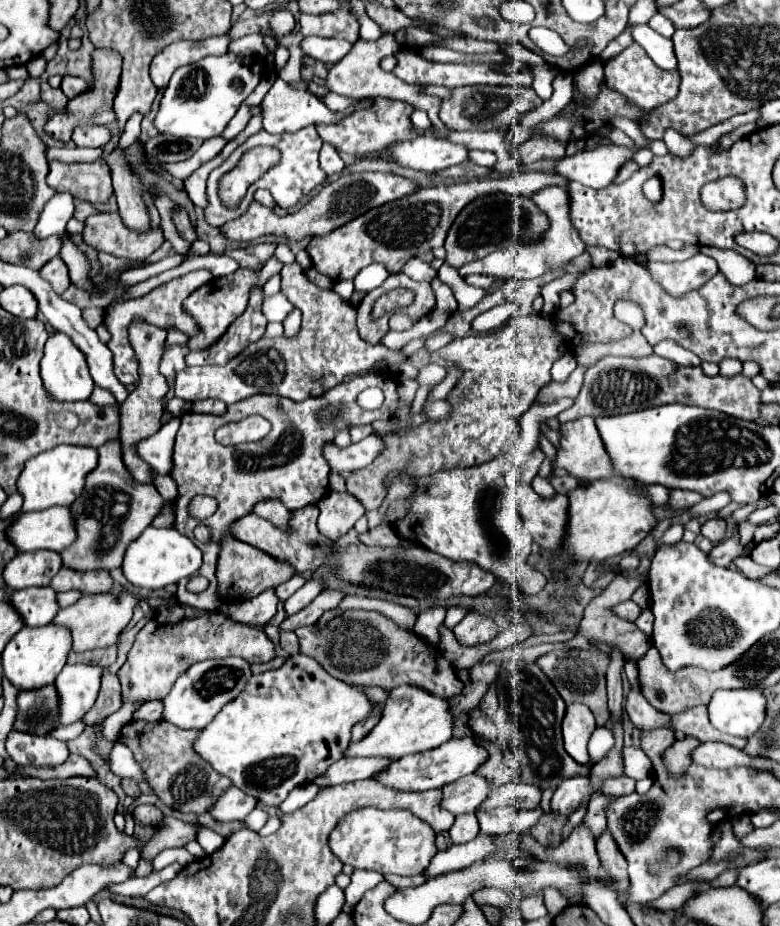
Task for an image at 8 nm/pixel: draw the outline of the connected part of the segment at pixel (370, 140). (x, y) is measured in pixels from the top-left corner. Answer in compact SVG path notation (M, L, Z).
M376 98L372 108L356 110L354 114L346 116L342 122L338 122L334 126L332 124L316 124L316 132L320 134L320 138L324 142L330 142L336 150L350 152L360 158L360 156L368 156L368 154L378 154L392 142L416 138L416 134L410 130L412 128L412 122L410 122L412 112L414 112L414 108L406 102Z

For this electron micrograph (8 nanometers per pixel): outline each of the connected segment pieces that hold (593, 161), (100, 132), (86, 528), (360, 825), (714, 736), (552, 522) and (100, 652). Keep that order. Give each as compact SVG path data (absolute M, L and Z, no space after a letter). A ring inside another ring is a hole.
M610 144L606 148L600 146L594 150L578 152L576 156L556 160L554 172L566 180L574 180L590 188L604 188L614 180L618 168L626 160L632 160L632 150Z
M78 126L72 132L72 142L76 146L98 148L108 140L108 130L104 126Z
M112 440L104 444L98 466L94 472L90 472L90 476L86 476L86 488L82 488L78 500L70 504L70 514L76 520L76 540L60 552L62 566L74 568L78 572L118 568L122 564L126 546L136 540L144 528L150 526L162 504L164 500L152 484L140 484L130 478L122 464L120 442Z
M362 808L346 814L330 834L330 848L342 860L342 864L350 864L352 868L370 868L382 874L400 874L414 876L422 874L430 864L432 856L438 852L434 844L434 830L404 810L376 810ZM340 824L348 824L342 828Z
M696 706L692 710L686 710L682 714L674 714L672 716L674 728L684 732L686 736L694 736L698 740L720 740L720 734L712 728L710 720L708 720L708 712L706 706Z
M524 480L516 490L524 528L540 548L554 552L564 538L568 496L555 494L550 498L542 498L532 490L530 482L532 480Z
M116 646L96 648L96 650L82 652L82 654L70 652L68 656L68 664L94 664L94 666L100 666L102 670L106 670L114 660L116 660Z

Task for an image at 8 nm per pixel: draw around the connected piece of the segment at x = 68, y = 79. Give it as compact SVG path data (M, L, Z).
M64 76L62 80L62 90L68 98L76 98L82 92L86 92L90 88L90 84L84 78L76 78L76 76Z

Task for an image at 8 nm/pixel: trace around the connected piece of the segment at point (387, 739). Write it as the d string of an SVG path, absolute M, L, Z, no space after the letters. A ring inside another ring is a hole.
M404 684L388 692L388 698L382 706L380 722L360 742L350 742L350 746L346 748L346 756L354 758L382 756L388 760L396 760L406 754L438 748L450 738L452 738L452 714L448 712L448 702L428 694L426 690Z

